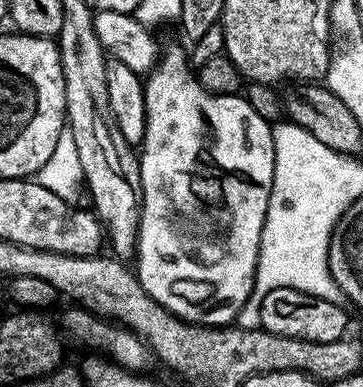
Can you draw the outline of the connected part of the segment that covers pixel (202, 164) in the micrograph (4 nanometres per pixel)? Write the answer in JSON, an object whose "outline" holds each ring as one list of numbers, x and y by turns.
{"outline":[[177,48,164,49,163,55,154,65,152,72,144,77,145,85,145,140,139,145,139,159,141,161,141,221,137,231,137,250,135,253,135,271,143,290,151,294,159,306,173,312,180,320,189,324,205,324,209,328,229,326,236,321,239,310,249,300,253,293,253,275,257,269,257,255,261,231,265,225,265,215,269,205,269,195,275,174,275,146,273,145,273,129,270,121,259,118,255,110,251,110,244,95,220,96,203,90,197,80,190,61]]}

